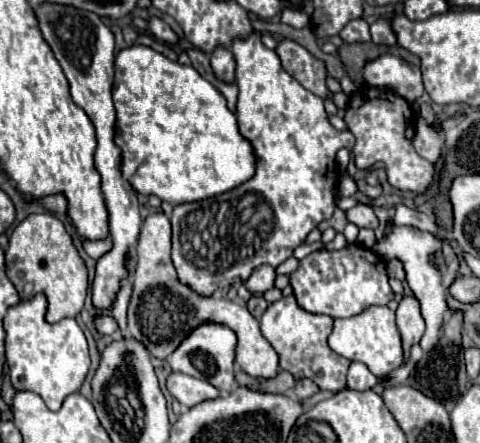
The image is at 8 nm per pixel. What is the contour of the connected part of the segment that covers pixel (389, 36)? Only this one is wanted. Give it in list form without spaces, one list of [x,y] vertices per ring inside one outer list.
[[[379,18],[371,24],[371,38],[375,44],[385,44],[385,46],[397,44],[397,36],[391,28],[391,22],[385,18]]]

